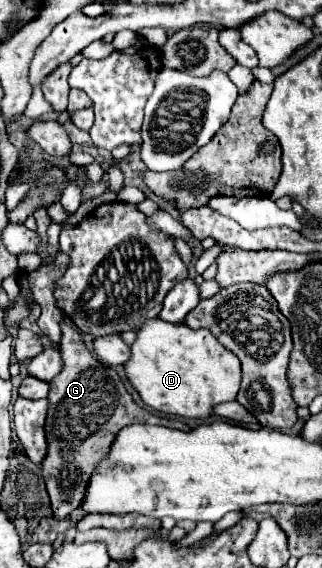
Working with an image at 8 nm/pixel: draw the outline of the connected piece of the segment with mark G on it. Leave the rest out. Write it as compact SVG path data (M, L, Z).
M60 322L62 326L62 370L50 382L48 394L48 418L46 418L46 438L48 438L48 456L42 462L42 476L46 482L46 490L50 494L50 506L54 518L62 520L72 510L80 508L86 496L86 488L90 484L90 476L96 470L102 456L110 452L110 446L116 434L130 424L158 424L166 428L176 428L182 432L190 432L190 426L178 418L162 418L154 416L142 406L134 402L124 382L110 366L98 362L88 348L84 346L80 332Z

